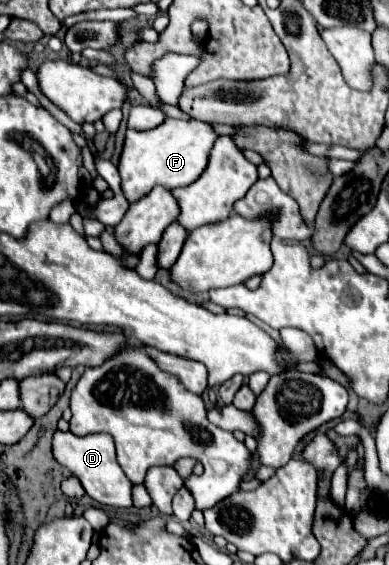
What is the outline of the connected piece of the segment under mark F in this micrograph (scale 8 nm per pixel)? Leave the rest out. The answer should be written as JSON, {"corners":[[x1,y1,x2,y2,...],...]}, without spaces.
{"corners":[[165,118,165,122,149,132,127,130,123,150,119,156,117,170,121,174,121,190,129,204,147,196,155,186,167,190,193,184,209,164,209,152,213,148,217,134,209,124,201,120,175,120]]}

